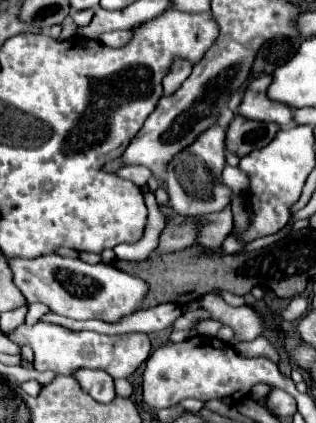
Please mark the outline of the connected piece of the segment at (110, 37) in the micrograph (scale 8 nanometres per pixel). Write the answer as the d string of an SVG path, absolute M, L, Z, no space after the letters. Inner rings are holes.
M109 31L101 35L101 43L109 47L121 47L129 41L129 37L131 37L131 31Z

